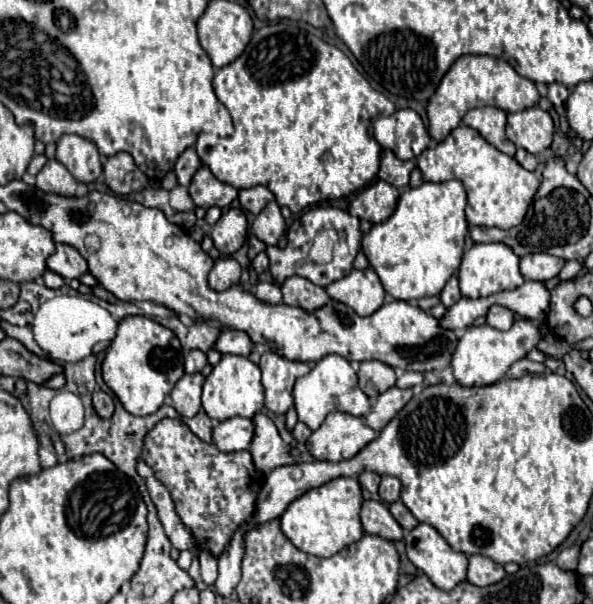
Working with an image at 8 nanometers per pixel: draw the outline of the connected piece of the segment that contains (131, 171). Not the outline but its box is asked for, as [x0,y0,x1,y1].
[103,152,147,196]

